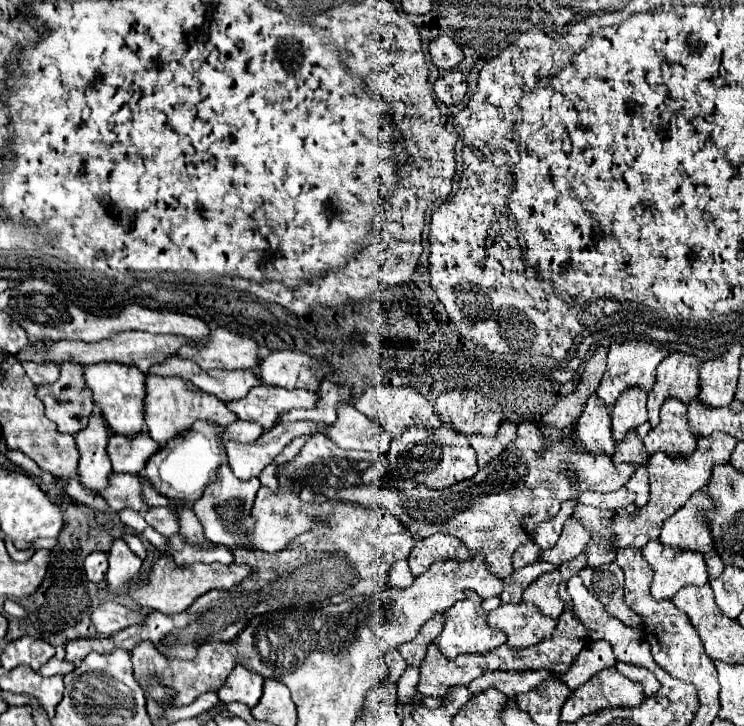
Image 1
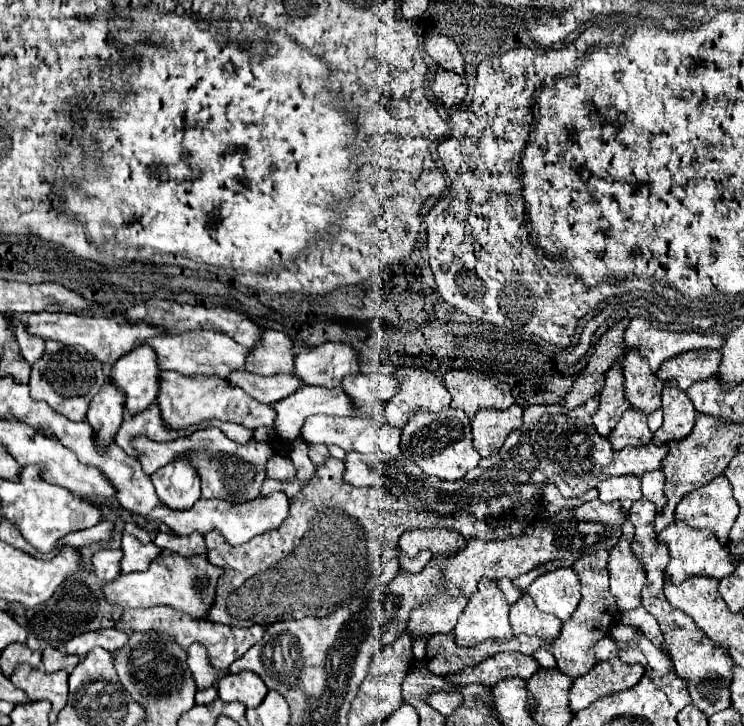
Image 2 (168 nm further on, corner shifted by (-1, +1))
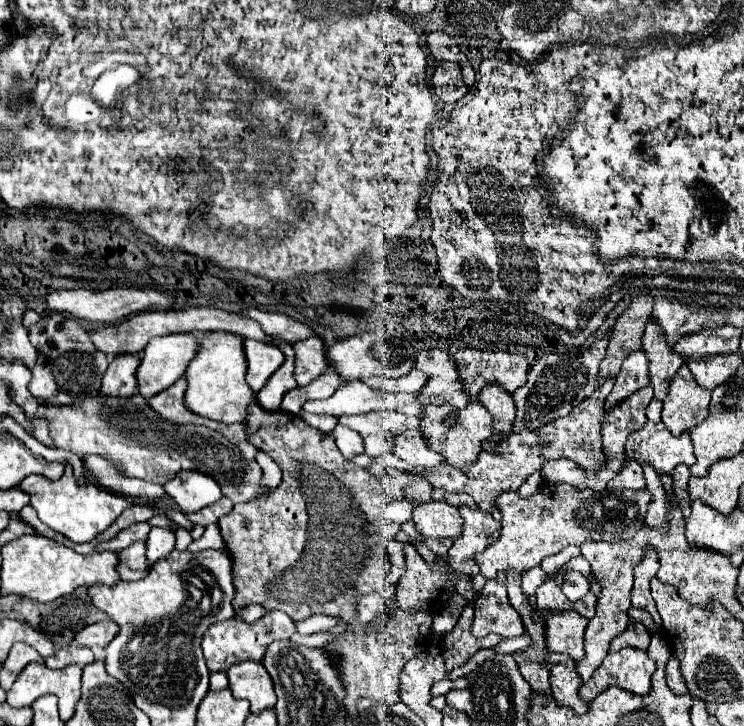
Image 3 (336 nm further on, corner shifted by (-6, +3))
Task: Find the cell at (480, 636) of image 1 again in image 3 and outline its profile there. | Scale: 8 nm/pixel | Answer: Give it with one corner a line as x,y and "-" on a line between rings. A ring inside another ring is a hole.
501,571
495,579
487,581
483,593
473,603
475,619
471,625
471,633
477,639
489,633
499,633
503,637
519,637
525,631
519,613
509,603
505,577
507,575

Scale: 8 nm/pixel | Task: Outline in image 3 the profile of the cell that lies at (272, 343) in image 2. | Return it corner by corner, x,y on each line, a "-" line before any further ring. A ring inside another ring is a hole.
309,337
305,341
295,341
293,343
295,351
295,371
293,377
297,385
307,385
313,381
319,373
325,373
329,369
325,361
325,349
323,341
319,337

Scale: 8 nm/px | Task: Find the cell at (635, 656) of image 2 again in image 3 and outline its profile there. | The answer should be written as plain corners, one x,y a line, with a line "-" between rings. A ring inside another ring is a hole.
631,621
629,627
627,627
619,637
613,639
609,653
617,653
617,651
621,651
623,647
633,647
633,649
643,649
643,651
645,651
645,649
649,647
649,641
651,641
651,635
649,635
649,631
645,629
645,625

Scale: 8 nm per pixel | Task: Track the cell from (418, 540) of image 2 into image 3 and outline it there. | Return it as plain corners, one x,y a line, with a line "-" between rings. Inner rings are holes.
433,501
413,509
415,529
433,539
457,539
463,533
463,517
457,507
447,505
445,501

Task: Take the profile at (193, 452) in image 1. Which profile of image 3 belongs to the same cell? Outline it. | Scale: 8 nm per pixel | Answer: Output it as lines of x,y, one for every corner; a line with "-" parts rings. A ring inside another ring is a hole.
197,471
177,473
177,477
167,481
165,491
185,513
199,511
223,497
221,487
211,477

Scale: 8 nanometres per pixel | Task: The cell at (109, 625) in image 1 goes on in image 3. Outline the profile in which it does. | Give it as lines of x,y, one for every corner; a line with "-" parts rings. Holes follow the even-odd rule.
273,611
267,613
265,617
261,617
261,621
255,621
253,625
241,621
241,619
227,619
227,621
219,621
215,625
211,625
205,635
203,635
203,655
207,659
207,667
209,671
221,671
227,673
231,665
241,663
241,661
261,661
265,647
271,641
277,639
289,639
295,633
295,623
281,611

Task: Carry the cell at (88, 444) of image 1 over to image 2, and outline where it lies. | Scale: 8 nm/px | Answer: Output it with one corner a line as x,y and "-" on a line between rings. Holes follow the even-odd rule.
106,381
98,395
92,399
86,417
100,439
114,439
116,431
122,425
122,413
124,393
112,381

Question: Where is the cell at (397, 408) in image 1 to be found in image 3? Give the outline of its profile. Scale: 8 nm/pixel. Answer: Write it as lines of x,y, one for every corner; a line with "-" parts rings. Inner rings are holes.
439,349
421,351
415,361
417,369
433,369
429,373
429,379
425,387
417,393
419,403
433,403
443,405
451,403
455,407
465,407
469,403
467,395
463,393
463,385
459,381
459,375
455,371
455,361
451,355

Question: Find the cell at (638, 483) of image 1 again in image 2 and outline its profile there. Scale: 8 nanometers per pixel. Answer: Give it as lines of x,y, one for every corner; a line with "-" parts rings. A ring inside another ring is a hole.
650,471
650,473
644,473
640,477
642,481
642,493
648,501
652,501
656,507
658,507
658,513
662,513
664,505
666,505
666,495
664,495
664,471

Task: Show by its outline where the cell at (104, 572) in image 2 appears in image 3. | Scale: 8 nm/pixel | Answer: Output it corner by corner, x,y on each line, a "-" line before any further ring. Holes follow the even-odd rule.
143,541
133,543
131,547
119,551
117,555
121,557
121,565
117,565
117,573
121,573
123,581
139,579
139,577
147,575
147,569
151,563
145,557
145,543

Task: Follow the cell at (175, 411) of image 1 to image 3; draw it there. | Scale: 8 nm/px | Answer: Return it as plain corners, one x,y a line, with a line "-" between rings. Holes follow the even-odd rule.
225,331
209,333
203,341
201,351
185,371
185,379
187,379
187,391
183,399
185,407
191,413
197,413
201,417
209,417
215,421
245,423
247,407
255,399
255,395
251,395
249,385
245,383
245,371
247,371
247,365
245,365
245,353
241,347
241,337

